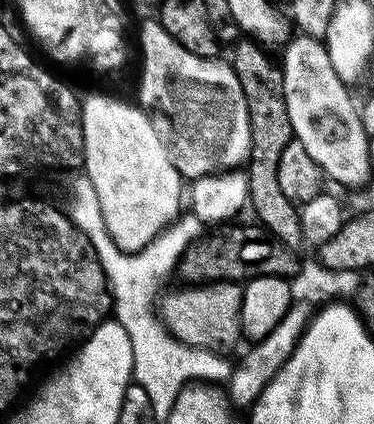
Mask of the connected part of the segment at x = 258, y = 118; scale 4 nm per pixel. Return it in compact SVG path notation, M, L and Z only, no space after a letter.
M251 37L241 38L231 51L230 65L238 77L238 85L242 85L242 93L246 93L246 109L250 113L250 153L246 164L250 211L252 209L256 214L255 222L275 239L280 239L287 247L299 248L303 240L300 211L278 185L278 161L282 149L294 141L290 113L286 113L284 72L281 64L277 60L275 63L268 56L271 54Z

